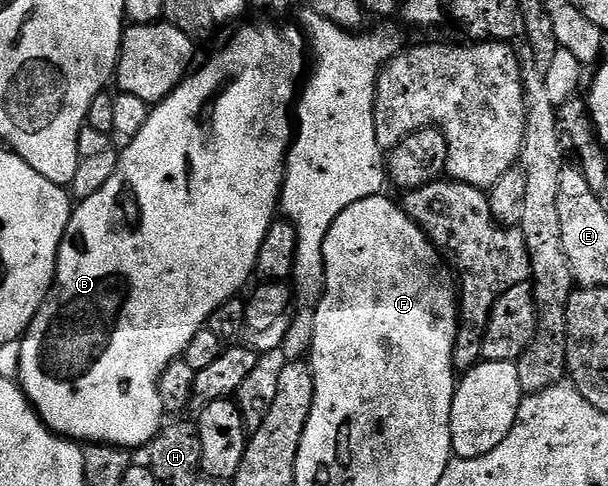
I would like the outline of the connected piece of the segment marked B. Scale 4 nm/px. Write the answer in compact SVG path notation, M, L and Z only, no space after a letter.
M265 21L258 25L243 26L197 74L194 72L186 76L171 91L171 95L150 108L147 123L143 123L141 130L126 144L129 146L120 150L115 175L111 175L111 179L107 179L107 183L103 183L95 195L80 202L70 212L67 231L57 252L57 273L53 276L53 286L49 288L45 302L20 340L21 391L36 409L41 422L57 436L78 443L148 446L161 432L167 417L157 386L163 371L167 371L169 364L184 354L181 352L196 339L197 332L208 326L209 316L223 303L238 296L245 284L250 284L249 276L254 276L259 247L263 247L263 235L267 235L269 224L275 220L275 210L281 200L285 163L291 144L291 110L298 100L299 86L307 73L307 37L298 26L297 29L293 25L268 25Z

